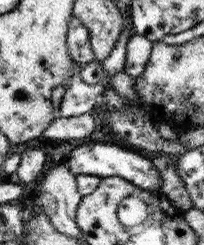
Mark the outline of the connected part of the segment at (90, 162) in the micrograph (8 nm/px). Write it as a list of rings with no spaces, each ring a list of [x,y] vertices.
[[[89,140],[88,143],[79,145],[79,147],[73,149],[69,157],[65,157],[61,163],[67,163],[75,176],[84,174],[100,176],[101,178],[121,177],[135,183],[143,190],[152,190],[154,193],[160,192],[160,189],[164,186],[164,182],[152,159],[146,156],[146,154],[127,147],[119,141],[92,143]]]

